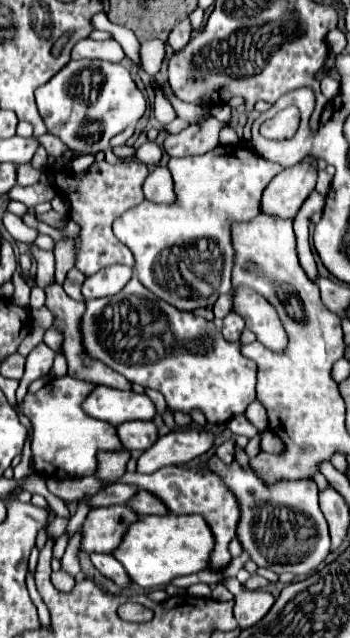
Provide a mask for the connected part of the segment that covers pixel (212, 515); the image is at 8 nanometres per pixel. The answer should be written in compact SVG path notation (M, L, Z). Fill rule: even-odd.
M205 461L193 467L179 467L179 465L163 467L155 471L153 475L125 473L115 483L127 483L137 489L153 493L159 501L163 501L163 505L173 515L191 515L191 513L203 515L203 519L207 519L207 525L211 527L211 533L215 535L215 551L211 551L209 569L223 571L229 565L231 555L229 555L227 545L235 537L235 527L239 523L239 499L235 499L235 493L231 493L231 489L223 481L219 481L217 475L213 475L213 471L207 467Z

